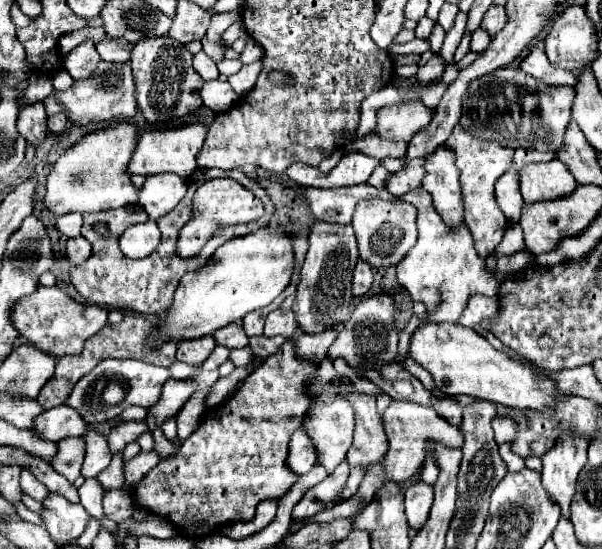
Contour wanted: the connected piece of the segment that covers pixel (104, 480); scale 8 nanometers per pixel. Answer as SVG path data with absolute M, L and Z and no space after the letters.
M121 452L113 456L111 464L95 476L95 480L103 486L103 490L117 490L123 486L123 460L121 460Z

